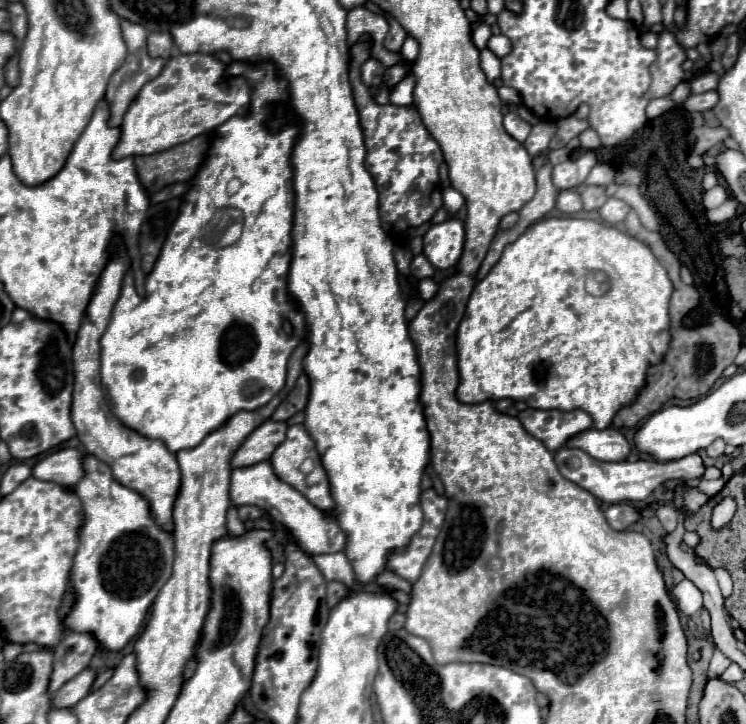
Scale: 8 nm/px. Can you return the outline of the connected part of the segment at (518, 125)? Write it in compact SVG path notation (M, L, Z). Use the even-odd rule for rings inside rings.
M508 112L506 116L504 116L504 128L506 128L506 132L512 136L512 138L516 138L518 142L524 142L526 138L528 138L528 134L530 134L530 124L528 122L524 122L518 114L514 114L514 112Z

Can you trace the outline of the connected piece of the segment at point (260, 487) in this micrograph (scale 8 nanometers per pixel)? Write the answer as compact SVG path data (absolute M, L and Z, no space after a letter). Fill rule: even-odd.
M258 462L248 468L232 470L232 502L236 506L252 504L268 512L276 522L284 524L294 534L300 548L310 556L334 554L334 552L340 552L346 544L346 534L340 530L336 520L324 514L322 510L314 508L302 494L298 494L298 490L294 490L292 486L286 486L286 482L280 482L270 462Z

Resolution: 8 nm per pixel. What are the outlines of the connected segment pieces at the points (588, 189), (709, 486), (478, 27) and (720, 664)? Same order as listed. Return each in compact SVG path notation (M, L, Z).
M584 186L580 190L580 196L582 196L582 204L584 204L584 210L590 212L590 210L598 210L606 200L606 190L602 186Z
M698 480L694 486L696 486L696 490L698 492L702 492L702 494L706 494L708 498L712 498L712 496L716 496L722 488L724 488L724 484L726 484L726 480Z
M484 22L472 24L472 40L474 40L476 48L480 48L480 50L486 48L486 42L488 42L490 36L492 36L492 32L490 32L488 24L484 24Z
M714 650L714 656L712 656L710 668L708 668L708 680L720 676L728 666L730 666L730 660L728 660L720 650Z

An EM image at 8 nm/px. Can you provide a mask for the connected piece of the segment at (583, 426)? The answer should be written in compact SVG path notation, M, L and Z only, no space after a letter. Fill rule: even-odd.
M528 408L518 414L518 420L534 438L542 440L544 446L554 452L560 450L574 434L588 430L592 426L590 414L584 410L534 410Z

